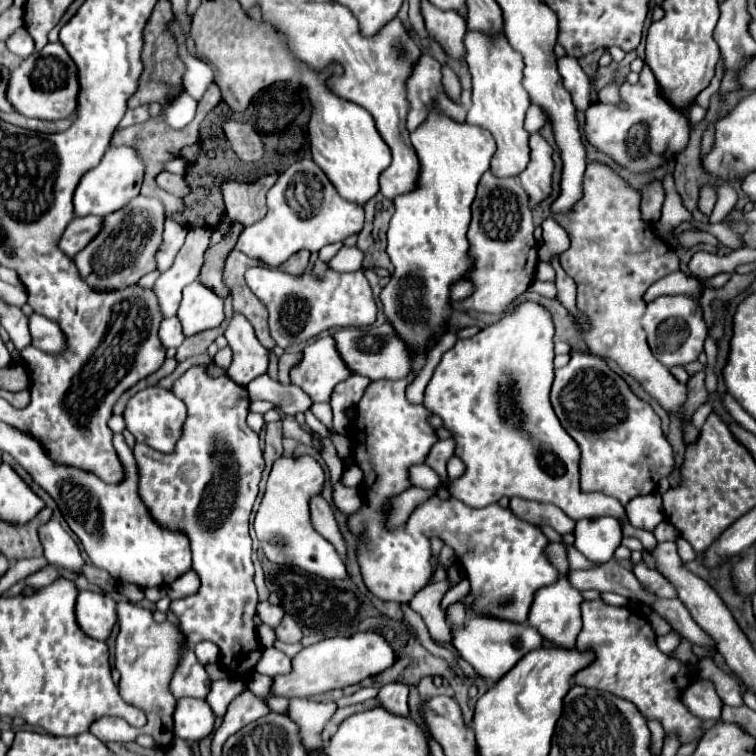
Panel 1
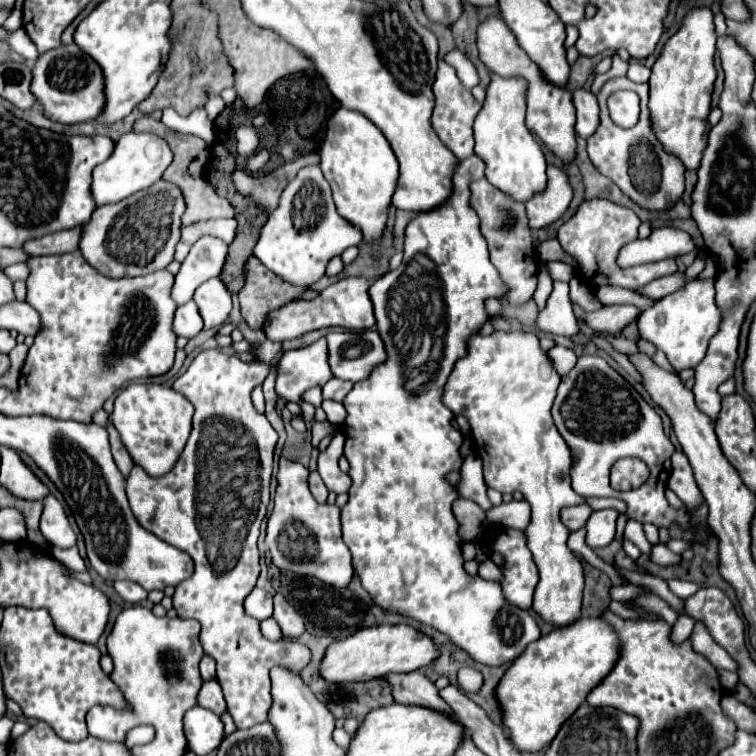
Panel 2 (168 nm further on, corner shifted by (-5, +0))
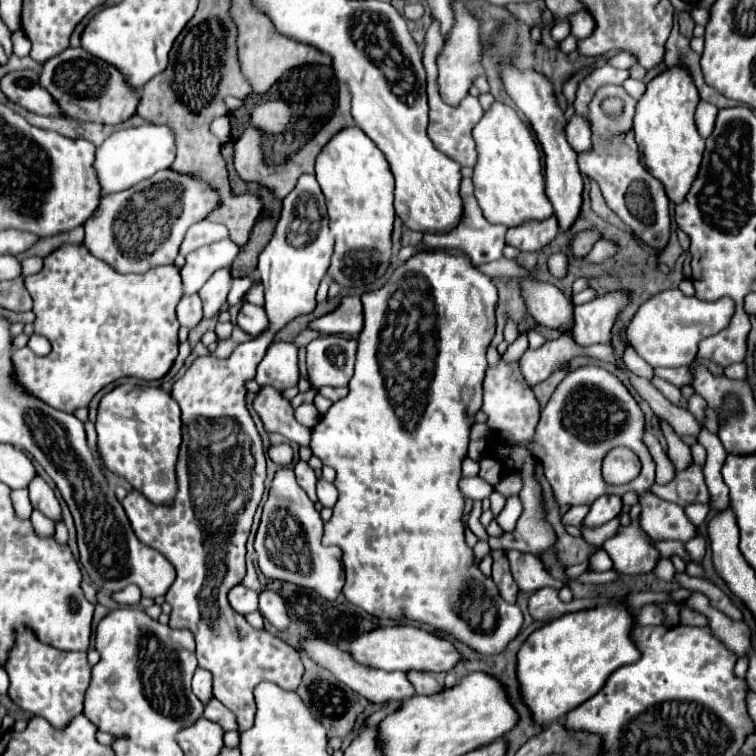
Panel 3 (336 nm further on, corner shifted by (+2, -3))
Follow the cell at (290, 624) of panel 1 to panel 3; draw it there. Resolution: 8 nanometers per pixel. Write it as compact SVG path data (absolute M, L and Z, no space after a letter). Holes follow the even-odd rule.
M262 590L260 592L260 612L262 616L272 624L276 626L278 630L286 630L288 624L290 624L290 618L288 618L288 612L286 612L286 604L284 600L272 592L272 590Z

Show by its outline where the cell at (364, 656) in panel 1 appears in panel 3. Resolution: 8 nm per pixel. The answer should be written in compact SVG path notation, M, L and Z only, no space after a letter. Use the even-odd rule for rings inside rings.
M386 626L386 628L376 628L372 632L362 634L356 638L350 646L350 654L354 656L356 662L362 662L372 668L382 668L382 670L422 670L422 672L450 672L458 662L460 662L460 652L456 646L440 638L428 630L416 628L416 626Z

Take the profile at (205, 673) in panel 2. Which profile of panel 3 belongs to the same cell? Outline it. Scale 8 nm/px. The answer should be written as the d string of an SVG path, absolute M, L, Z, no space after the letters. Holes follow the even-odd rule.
M198 668L194 678L192 678L192 690L204 704L208 700L212 700L214 698L214 694L212 694L212 674L208 670Z

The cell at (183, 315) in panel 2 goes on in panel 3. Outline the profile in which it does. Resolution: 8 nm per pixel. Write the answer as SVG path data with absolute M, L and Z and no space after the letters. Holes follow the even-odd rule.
M198 294L182 296L176 312L178 312L180 326L194 328L202 320L202 300L200 300L200 296Z

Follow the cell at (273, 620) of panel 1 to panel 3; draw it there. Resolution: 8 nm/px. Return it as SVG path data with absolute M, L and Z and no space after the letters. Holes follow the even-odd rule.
M236 584L232 586L232 590L228 590L228 602L238 614L248 614L258 610L258 594L242 584Z

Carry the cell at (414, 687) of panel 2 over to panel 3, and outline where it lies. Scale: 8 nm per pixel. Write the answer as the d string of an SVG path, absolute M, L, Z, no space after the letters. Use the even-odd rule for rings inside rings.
M302 638L296 650L304 652L318 666L324 666L328 672L332 672L336 678L340 678L340 682L344 682L348 688L356 690L360 696L368 698L370 702L386 704L386 702L394 702L394 700L406 700L406 698L410 698L414 694L414 688L408 682L404 672L386 672L386 670L378 670L378 668L358 664L350 656L350 652L340 650L338 646L328 644L328 642L320 642L318 638Z

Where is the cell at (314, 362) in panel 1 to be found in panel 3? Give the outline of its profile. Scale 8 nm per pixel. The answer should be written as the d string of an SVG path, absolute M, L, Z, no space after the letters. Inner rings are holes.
M274 342L256 370L256 382L268 384L278 390L296 386L298 382L298 358L292 342Z

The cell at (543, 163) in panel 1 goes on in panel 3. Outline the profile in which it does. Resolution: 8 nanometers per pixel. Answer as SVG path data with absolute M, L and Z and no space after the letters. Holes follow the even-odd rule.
M548 218L542 222L526 222L518 228L510 228L506 232L506 244L518 248L520 252L538 252L548 246L558 234L556 218Z

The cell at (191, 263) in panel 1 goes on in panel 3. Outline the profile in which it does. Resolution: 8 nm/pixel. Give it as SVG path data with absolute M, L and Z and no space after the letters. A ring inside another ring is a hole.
M226 238L190 252L182 268L184 294L196 294L218 268L228 268L236 258L238 250L240 248L230 238Z

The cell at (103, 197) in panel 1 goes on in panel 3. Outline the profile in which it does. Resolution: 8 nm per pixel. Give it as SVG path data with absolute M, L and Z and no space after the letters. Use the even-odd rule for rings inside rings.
M142 124L138 128L116 130L96 150L96 162L94 164L98 170L98 180L102 184L102 196L132 188L136 182L150 178L158 170L170 168L174 158L176 158L176 144L174 144L174 132L170 126Z

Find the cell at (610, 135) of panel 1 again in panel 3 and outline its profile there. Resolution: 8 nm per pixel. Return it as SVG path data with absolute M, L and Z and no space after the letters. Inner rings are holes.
M602 86L592 104L590 104L590 120L592 120L592 144L594 150L586 154L578 154L580 172L588 178L596 180L602 196L610 210L618 214L618 218L628 224L638 240L648 244L650 248L664 250L670 240L670 214L668 214L668 198L664 194L664 186L656 182L652 174L640 162L640 154L632 134L632 118L634 118L636 100L626 94L620 86ZM606 98L620 98L624 102L624 110L620 116L608 116L602 110L602 102Z

